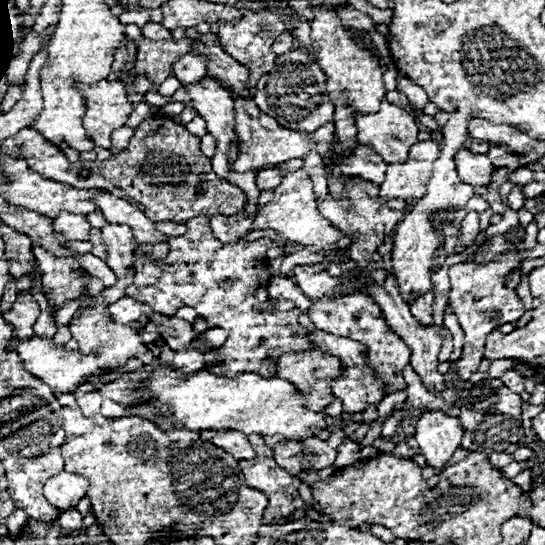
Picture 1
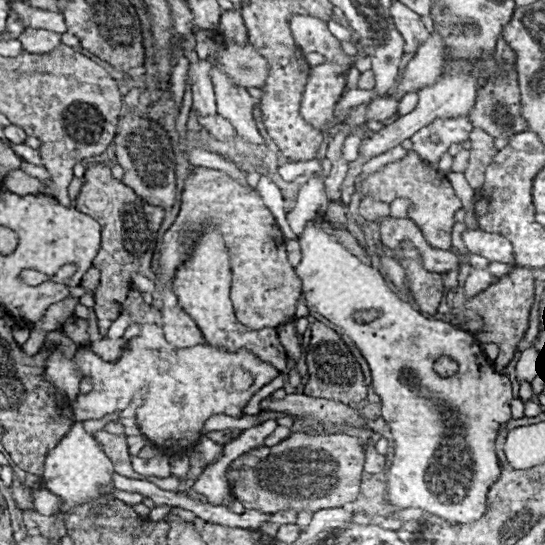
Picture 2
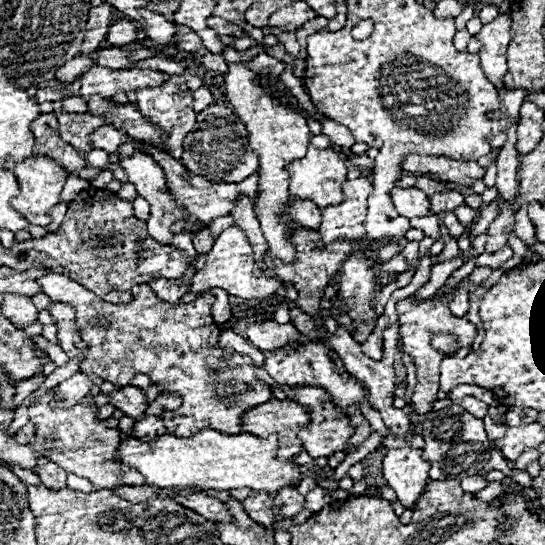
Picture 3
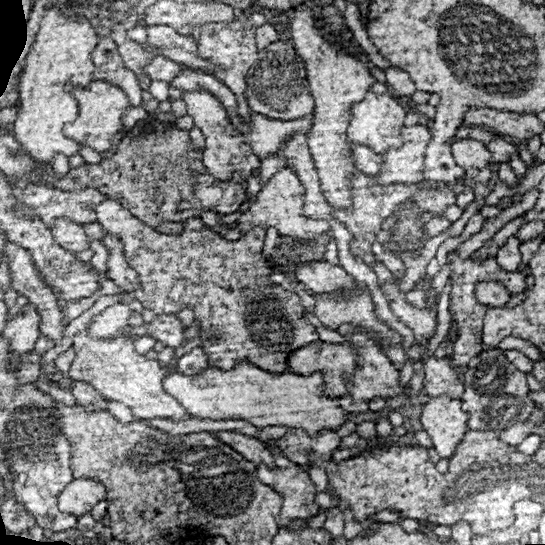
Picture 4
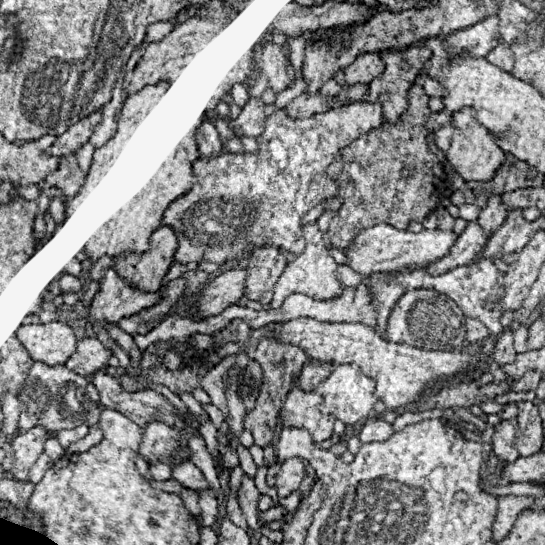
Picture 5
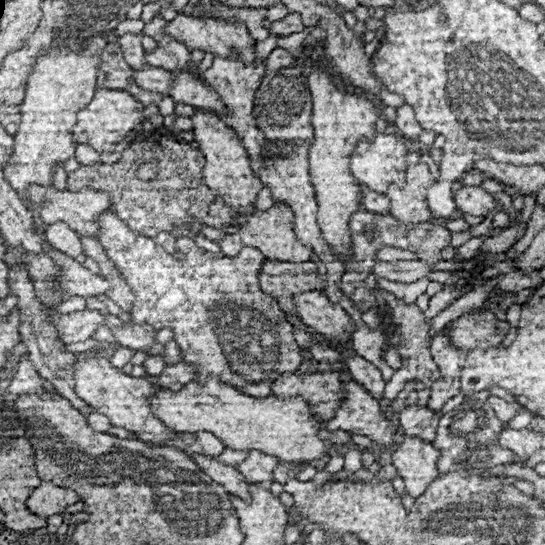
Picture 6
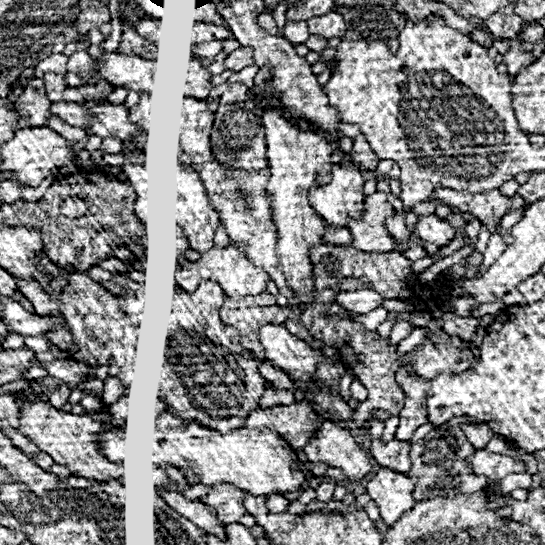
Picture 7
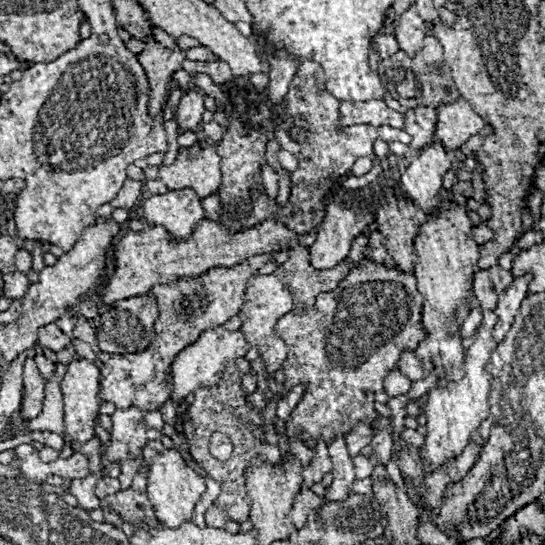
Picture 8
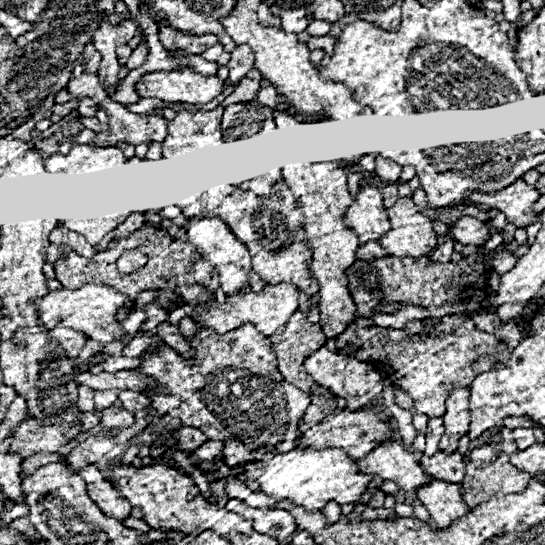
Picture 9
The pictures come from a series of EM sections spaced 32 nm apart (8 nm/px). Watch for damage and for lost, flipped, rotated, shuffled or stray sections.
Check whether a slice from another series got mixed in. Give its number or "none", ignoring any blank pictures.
2

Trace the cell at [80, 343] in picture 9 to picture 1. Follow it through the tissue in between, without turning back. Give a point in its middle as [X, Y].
[73, 227]

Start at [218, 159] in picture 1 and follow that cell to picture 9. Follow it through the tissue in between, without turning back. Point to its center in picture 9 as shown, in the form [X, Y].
[214, 242]

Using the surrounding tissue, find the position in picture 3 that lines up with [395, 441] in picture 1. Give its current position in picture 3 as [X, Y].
[364, 480]

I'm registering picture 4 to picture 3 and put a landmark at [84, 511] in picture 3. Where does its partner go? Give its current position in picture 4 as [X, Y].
[121, 439]

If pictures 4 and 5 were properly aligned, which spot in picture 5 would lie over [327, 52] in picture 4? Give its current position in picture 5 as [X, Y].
[435, 376]

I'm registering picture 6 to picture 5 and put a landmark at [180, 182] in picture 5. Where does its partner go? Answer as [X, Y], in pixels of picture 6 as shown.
[221, 392]

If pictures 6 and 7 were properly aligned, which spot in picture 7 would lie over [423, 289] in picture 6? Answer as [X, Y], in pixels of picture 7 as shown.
[383, 318]

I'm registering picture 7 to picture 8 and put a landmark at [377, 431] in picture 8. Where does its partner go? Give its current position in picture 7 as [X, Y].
[70, 365]

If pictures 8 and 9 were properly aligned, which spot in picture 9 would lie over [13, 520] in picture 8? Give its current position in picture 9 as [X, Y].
[59, 15]

